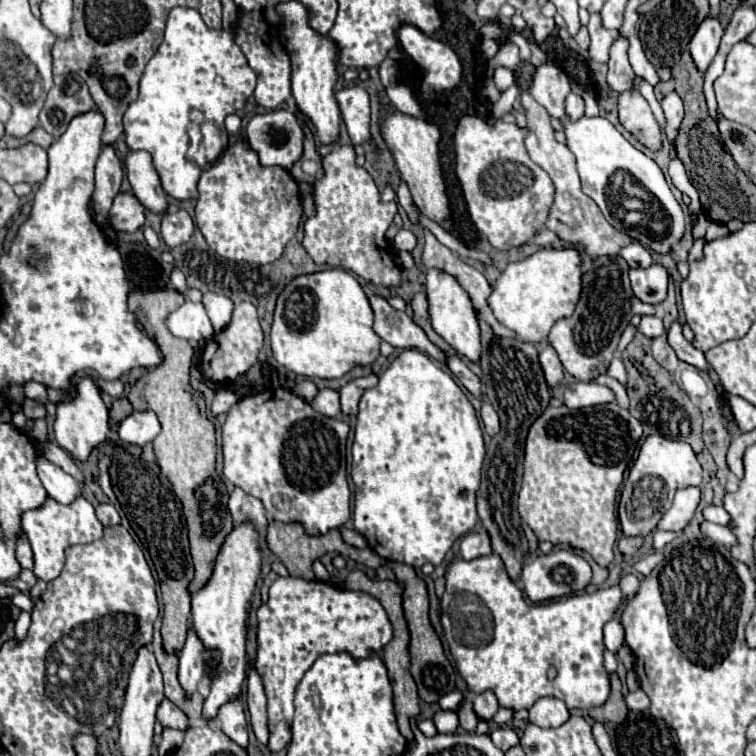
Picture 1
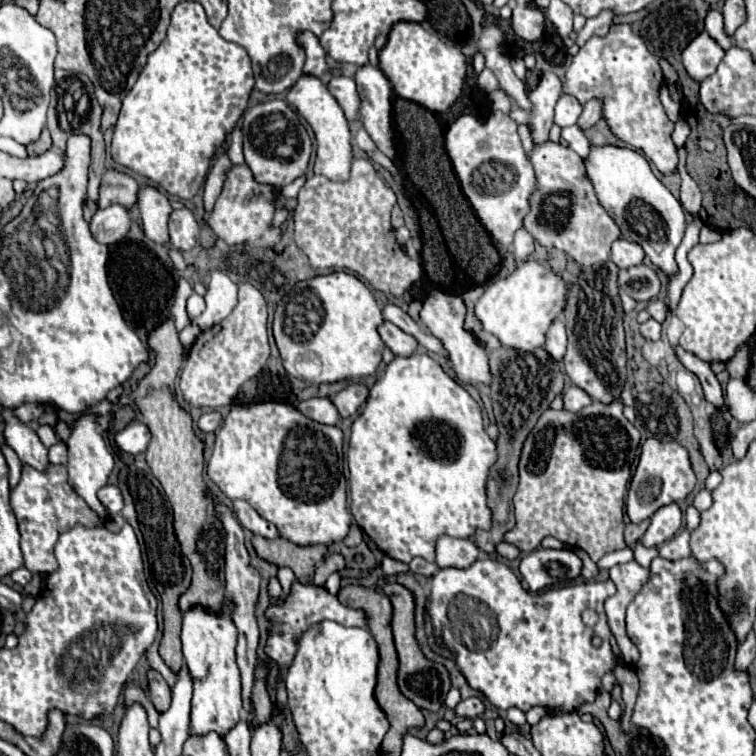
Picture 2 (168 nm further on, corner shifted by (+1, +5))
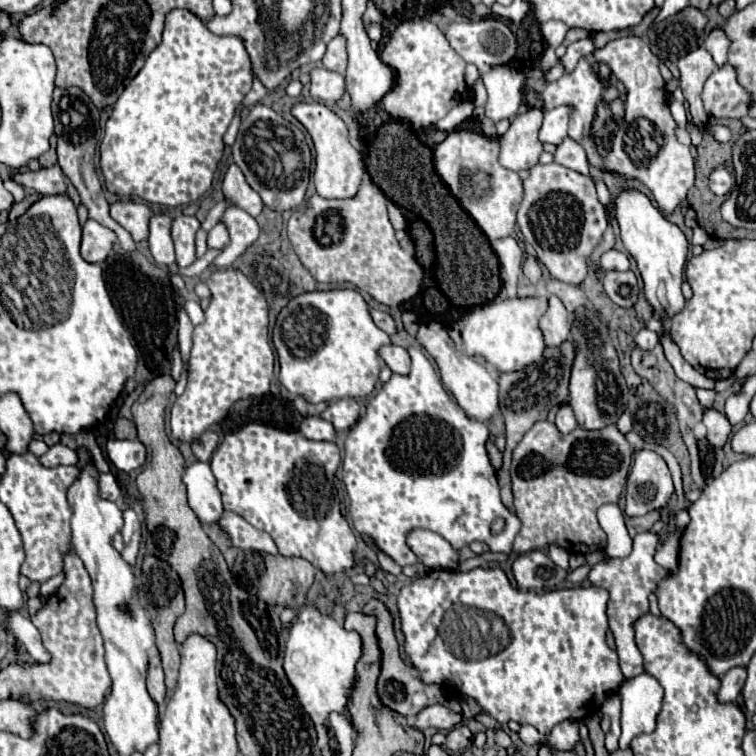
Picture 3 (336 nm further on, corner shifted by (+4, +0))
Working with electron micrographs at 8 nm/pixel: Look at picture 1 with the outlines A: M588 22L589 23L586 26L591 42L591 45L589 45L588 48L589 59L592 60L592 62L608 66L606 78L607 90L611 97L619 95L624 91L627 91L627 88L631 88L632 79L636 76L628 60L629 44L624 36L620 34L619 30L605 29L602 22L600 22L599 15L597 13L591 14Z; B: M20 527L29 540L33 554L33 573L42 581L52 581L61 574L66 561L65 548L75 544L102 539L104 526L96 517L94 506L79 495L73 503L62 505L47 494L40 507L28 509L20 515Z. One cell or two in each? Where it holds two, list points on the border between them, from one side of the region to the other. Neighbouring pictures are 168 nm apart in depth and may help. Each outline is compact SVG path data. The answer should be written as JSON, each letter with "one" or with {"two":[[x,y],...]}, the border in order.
{"A":{"two":[[621,35],[609,49],[607,64]]},"B":"one"}

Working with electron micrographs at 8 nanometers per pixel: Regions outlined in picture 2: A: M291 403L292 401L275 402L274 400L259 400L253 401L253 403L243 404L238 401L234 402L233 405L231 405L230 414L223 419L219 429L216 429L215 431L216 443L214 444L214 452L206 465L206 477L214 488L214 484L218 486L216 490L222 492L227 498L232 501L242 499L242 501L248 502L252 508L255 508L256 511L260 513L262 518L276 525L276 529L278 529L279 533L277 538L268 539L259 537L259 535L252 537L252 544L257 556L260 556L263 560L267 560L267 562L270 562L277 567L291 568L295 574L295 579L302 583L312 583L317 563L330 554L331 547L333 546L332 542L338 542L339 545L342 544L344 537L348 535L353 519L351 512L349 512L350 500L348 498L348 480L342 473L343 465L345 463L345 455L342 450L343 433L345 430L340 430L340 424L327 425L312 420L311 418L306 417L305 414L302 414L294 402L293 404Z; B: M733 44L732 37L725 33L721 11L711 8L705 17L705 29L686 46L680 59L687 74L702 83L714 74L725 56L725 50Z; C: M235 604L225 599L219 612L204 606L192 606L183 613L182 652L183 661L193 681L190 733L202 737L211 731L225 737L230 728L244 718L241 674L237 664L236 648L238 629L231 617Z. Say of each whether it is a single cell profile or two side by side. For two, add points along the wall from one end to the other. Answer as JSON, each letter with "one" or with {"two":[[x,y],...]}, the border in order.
{"A":{"two":[[279,535],[295,544],[328,544],[331,546]]},"B":{"two":[[705,28],[705,31],[724,51]]},"C":"one"}

